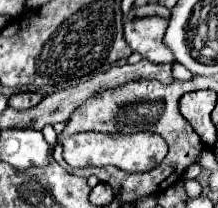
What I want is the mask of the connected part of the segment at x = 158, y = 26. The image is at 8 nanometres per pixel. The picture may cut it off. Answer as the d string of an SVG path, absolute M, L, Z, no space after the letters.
M135 16L123 24L125 42L133 52L139 52L145 60L151 60L153 64L171 64L175 58L163 46L165 28L167 20L161 16Z

